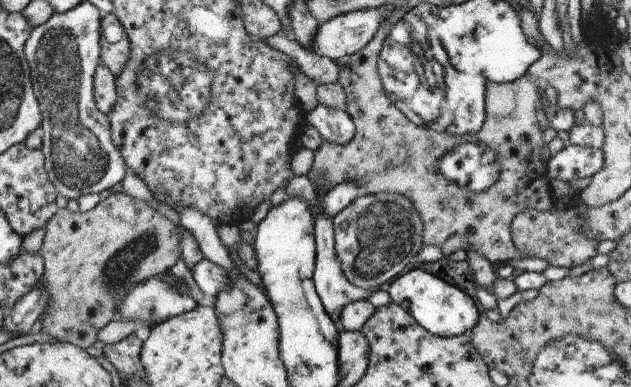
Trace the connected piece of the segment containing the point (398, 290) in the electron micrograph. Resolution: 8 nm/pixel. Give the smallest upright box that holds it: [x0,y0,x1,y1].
[387,268,481,337]

